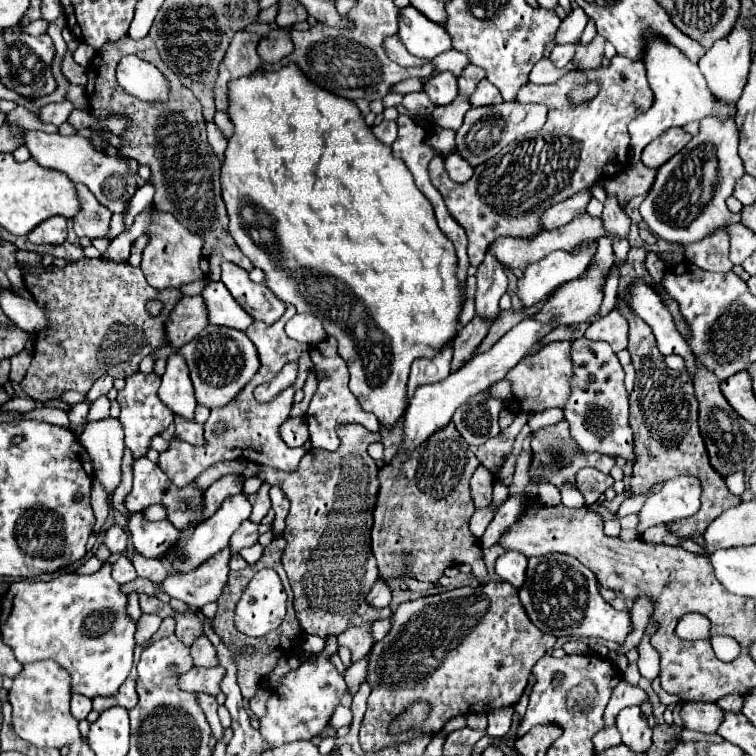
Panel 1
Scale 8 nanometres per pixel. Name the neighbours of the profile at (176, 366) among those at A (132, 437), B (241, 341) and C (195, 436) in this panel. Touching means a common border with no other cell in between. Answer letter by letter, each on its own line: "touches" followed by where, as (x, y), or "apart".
A: touches (161, 400)
B: touches (188, 374)
C: touches (183, 417)

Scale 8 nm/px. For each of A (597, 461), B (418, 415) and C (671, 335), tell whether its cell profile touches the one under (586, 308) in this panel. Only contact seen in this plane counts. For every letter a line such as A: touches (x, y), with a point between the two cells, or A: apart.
A: apart
B: touches (539, 320)
C: apart

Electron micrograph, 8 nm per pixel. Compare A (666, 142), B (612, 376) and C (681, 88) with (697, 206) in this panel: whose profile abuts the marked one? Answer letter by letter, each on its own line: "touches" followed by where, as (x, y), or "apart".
A: touches (674, 154)
B: apart
C: touches (717, 118)

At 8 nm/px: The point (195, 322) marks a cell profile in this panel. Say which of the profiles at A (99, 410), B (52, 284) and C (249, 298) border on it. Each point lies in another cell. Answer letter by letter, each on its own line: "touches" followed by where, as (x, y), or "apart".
A: apart
B: touches (168, 319)
C: apart

